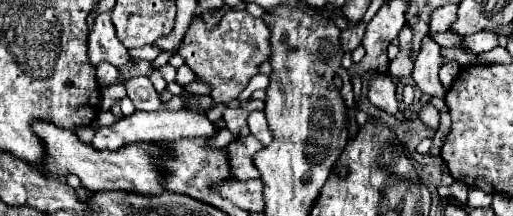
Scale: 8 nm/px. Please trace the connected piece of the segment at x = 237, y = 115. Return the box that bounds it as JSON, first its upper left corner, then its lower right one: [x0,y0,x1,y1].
[222,99,265,137]

